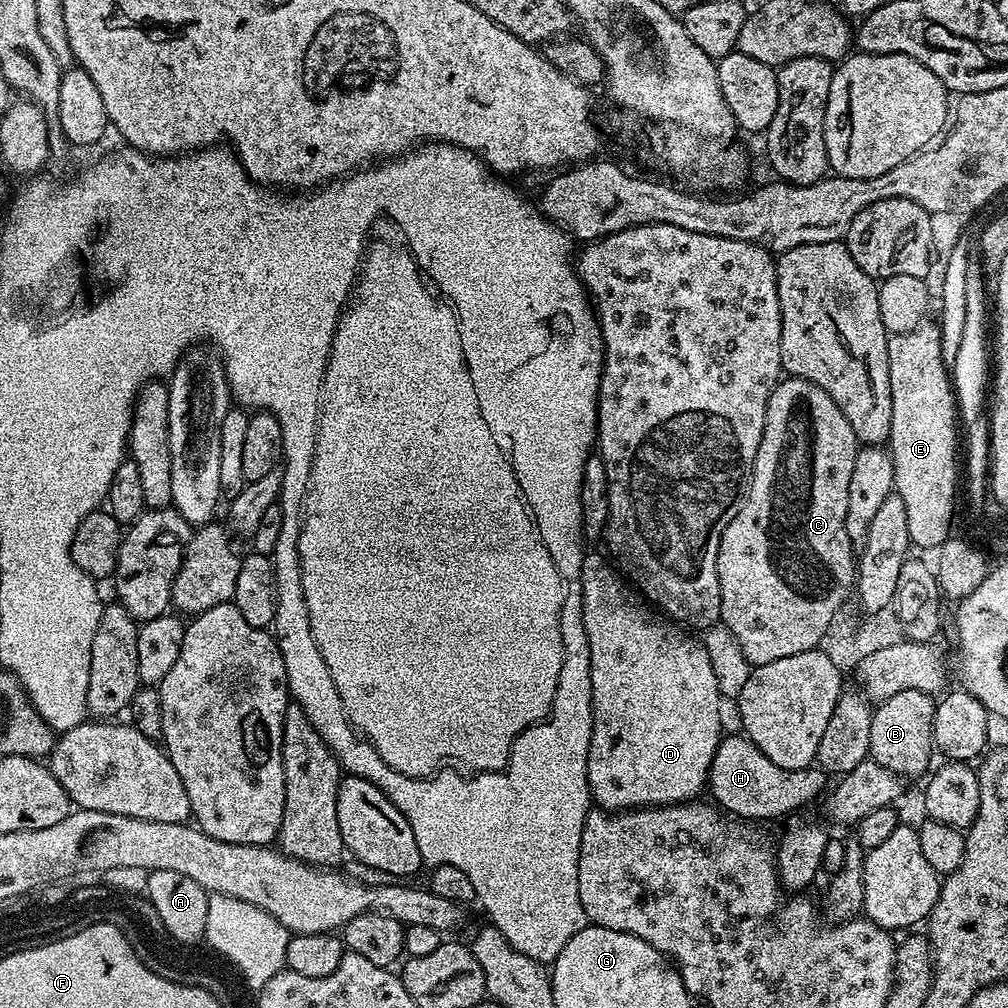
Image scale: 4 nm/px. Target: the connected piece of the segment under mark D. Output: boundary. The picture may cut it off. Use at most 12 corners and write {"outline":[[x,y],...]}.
{"outline":[[585,555],[588,790],[611,813],[705,791],[710,654]]}

